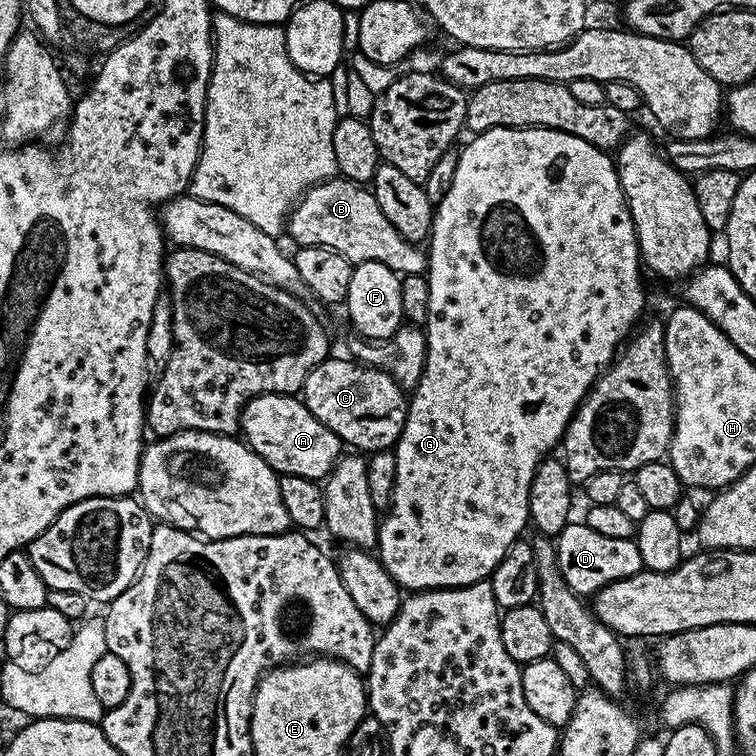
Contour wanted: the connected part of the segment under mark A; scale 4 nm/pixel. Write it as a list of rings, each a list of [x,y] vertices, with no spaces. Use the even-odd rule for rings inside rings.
[[[268,392],[250,400],[240,415],[240,432],[248,447],[280,476],[323,481],[342,455],[340,437],[310,414],[303,399],[292,394]]]

